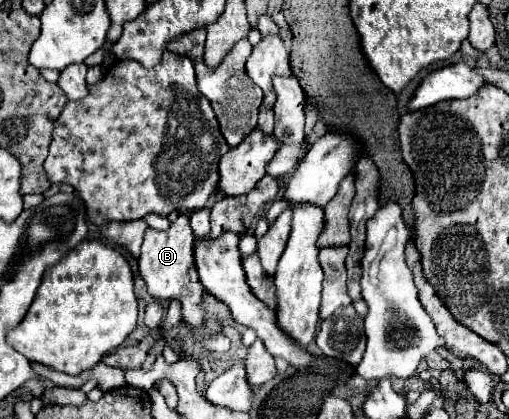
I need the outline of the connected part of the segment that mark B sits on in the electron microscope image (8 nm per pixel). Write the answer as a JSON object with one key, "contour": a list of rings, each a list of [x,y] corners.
{"contour":[[[180,214],[180,218],[172,222],[170,228],[164,232],[148,228],[144,234],[144,244],[142,244],[142,254],[138,258],[138,264],[150,296],[156,300],[178,298],[182,302],[184,322],[188,322],[190,326],[200,326],[206,320],[204,310],[200,308],[204,286],[200,284],[194,266],[194,238],[196,236],[184,214]]]}

